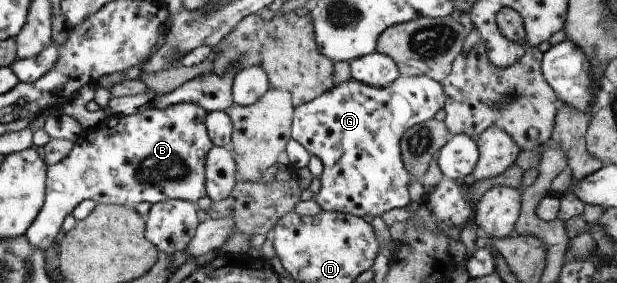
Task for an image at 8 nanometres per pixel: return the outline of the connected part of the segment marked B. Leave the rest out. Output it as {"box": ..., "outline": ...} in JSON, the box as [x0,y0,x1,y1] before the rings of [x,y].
{"box":[25,102,215,252],"outline":[[[193,102],[176,103],[163,109],[158,107],[154,109],[148,109],[141,111],[140,113],[134,113],[133,115],[110,115],[107,117],[100,126],[95,129],[88,129],[82,132],[80,140],[75,142],[72,150],[68,153],[66,158],[63,158],[60,162],[53,165],[47,165],[47,173],[45,180],[45,201],[43,202],[42,208],[38,213],[38,216],[34,219],[34,222],[28,227],[25,232],[25,237],[35,246],[38,247],[42,252],[56,240],[58,232],[62,228],[63,220],[68,215],[72,215],[72,211],[80,202],[86,199],[94,200],[97,203],[108,203],[109,205],[122,205],[130,208],[135,208],[138,203],[149,202],[151,205],[166,199],[182,199],[193,203],[207,195],[206,190],[206,179],[205,179],[205,162],[208,151],[215,145],[212,139],[208,136],[207,126],[205,123],[208,112],[204,110],[203,106],[197,105]]]}

